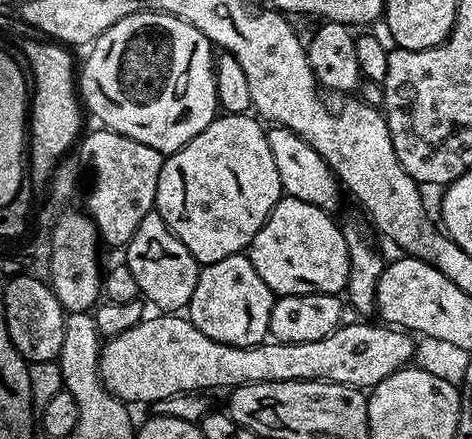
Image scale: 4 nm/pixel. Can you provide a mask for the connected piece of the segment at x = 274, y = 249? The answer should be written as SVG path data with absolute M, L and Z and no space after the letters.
M283 196L272 207L268 219L256 231L248 256L252 267L264 279L271 293L287 297L297 293L336 293L341 294L348 283L348 247L339 222L334 222L327 210L312 203L304 203L295 197Z

